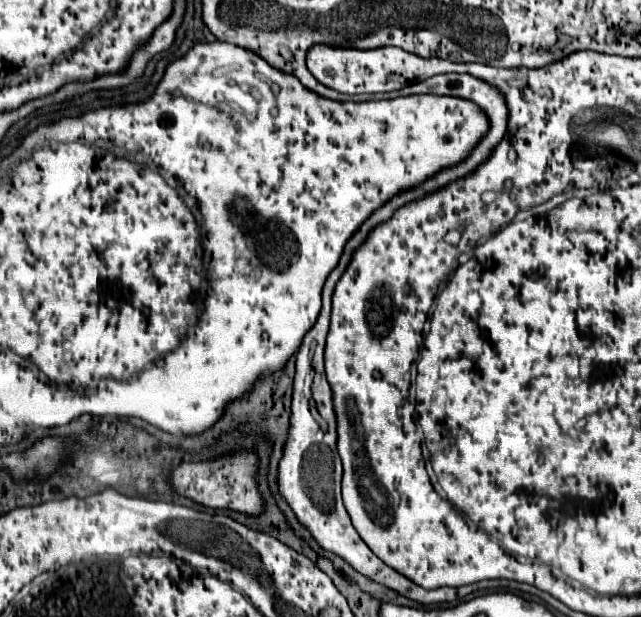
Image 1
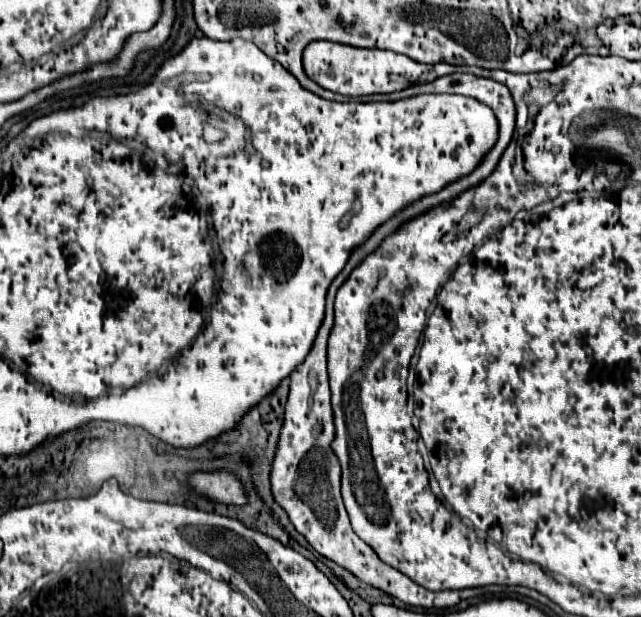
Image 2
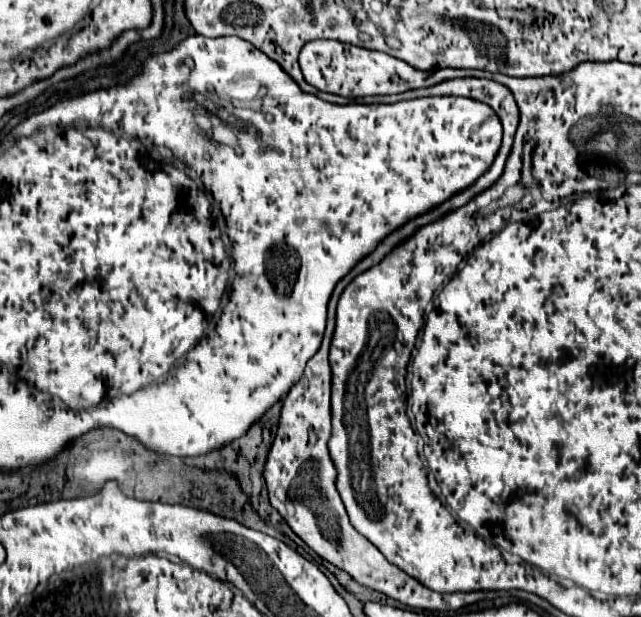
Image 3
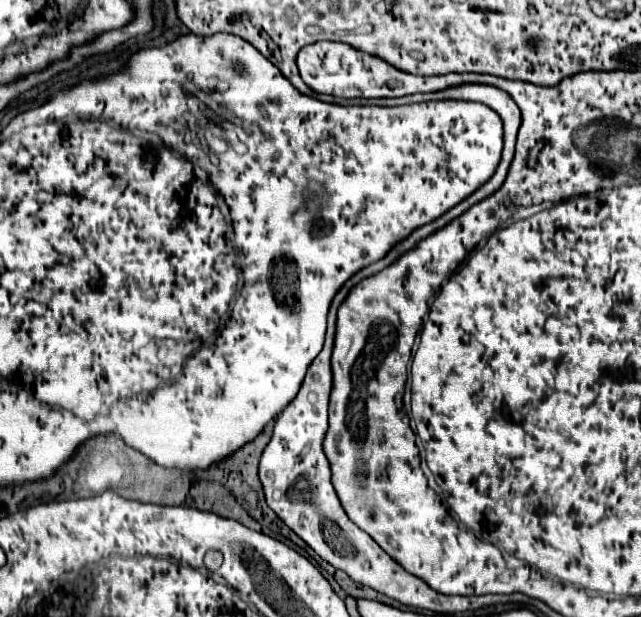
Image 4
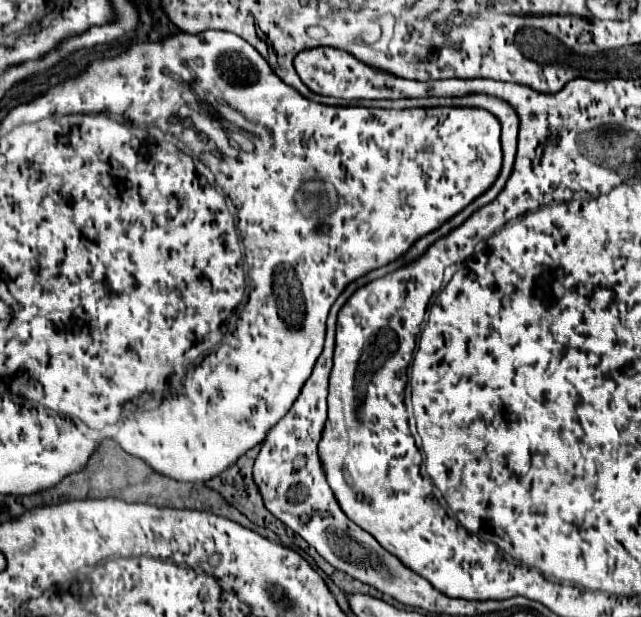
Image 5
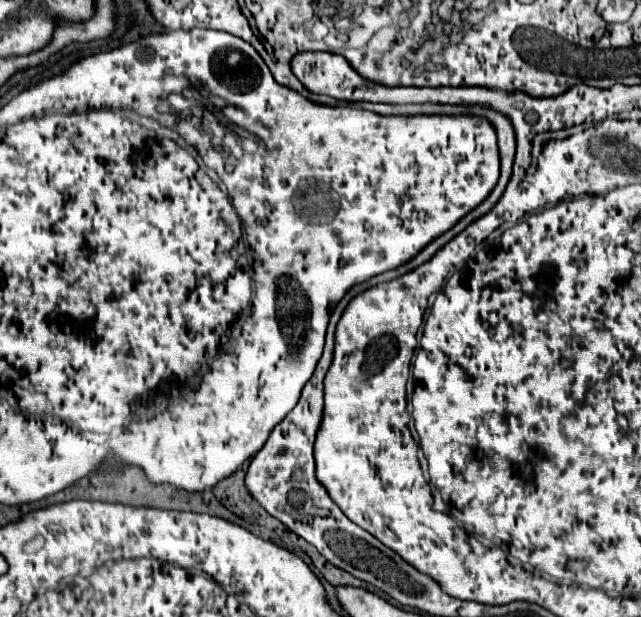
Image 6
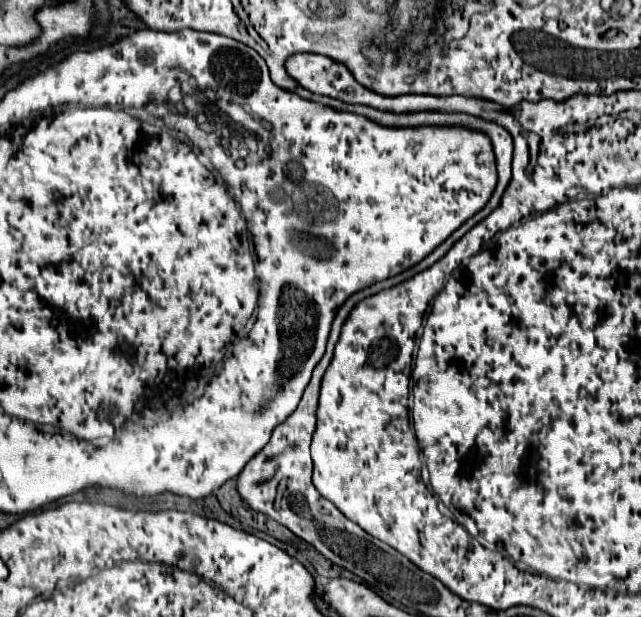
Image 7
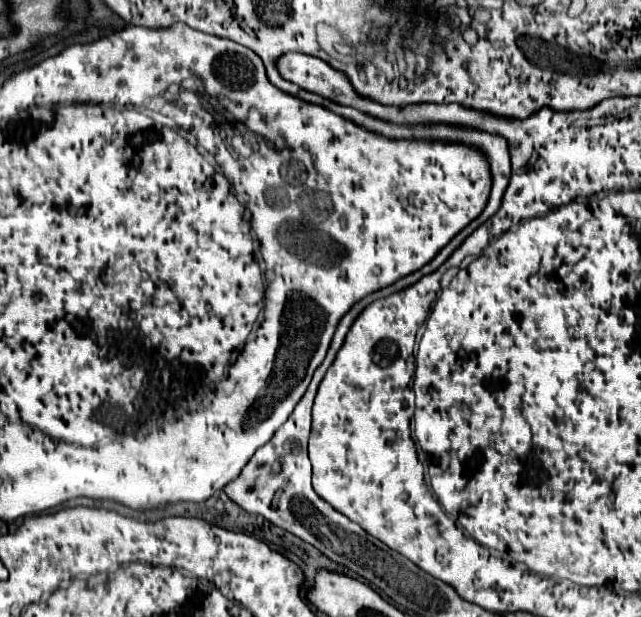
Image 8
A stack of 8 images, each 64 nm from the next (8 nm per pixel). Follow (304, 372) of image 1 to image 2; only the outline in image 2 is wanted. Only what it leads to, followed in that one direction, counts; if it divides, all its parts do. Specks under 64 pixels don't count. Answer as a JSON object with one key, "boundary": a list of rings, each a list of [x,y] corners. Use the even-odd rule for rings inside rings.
{"boundary":[[[340,274],[332,280],[326,292],[326,314],[316,334],[316,340],[306,360],[298,364],[298,368],[292,372],[284,426],[280,430],[280,442],[270,474],[272,494],[274,500],[288,512],[296,530],[314,546],[316,552],[344,566],[366,584],[376,586],[396,598],[406,598],[406,594],[430,594],[430,590],[418,586],[402,572],[386,566],[382,560],[376,558],[374,550],[370,550],[370,546],[366,546],[366,542],[362,542],[358,534],[354,534],[340,498],[340,462],[330,448],[334,440],[334,422],[326,372],[326,340],[334,324],[332,302],[342,282],[344,278],[340,278]]]}

